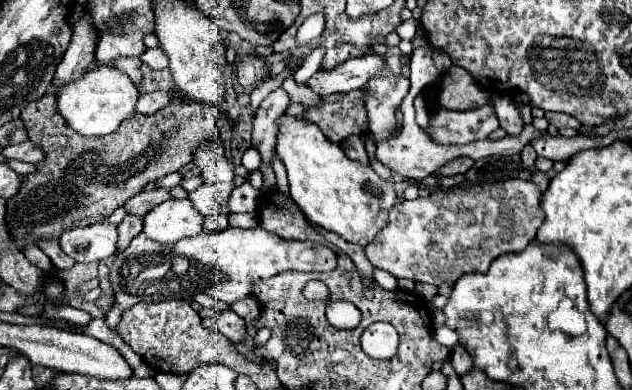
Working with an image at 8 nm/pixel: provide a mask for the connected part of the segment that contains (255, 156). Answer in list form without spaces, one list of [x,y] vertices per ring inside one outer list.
[[[247,149],[245,155],[243,155],[243,167],[247,167],[247,173],[259,169],[259,165],[261,165],[259,151],[255,151],[255,149]]]

